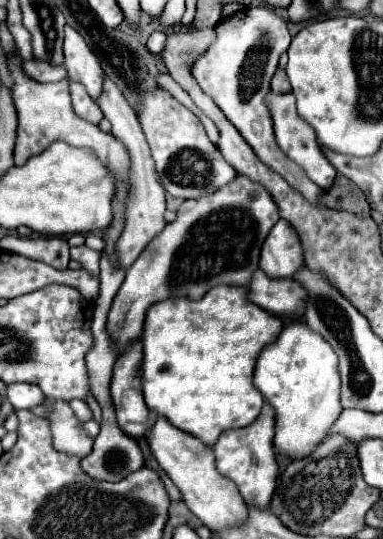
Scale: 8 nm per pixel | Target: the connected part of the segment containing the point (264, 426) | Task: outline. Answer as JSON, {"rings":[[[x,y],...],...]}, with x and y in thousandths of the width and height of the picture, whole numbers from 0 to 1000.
{"rings":[[[689,750],[684,768],[663,787],[627,798],[585,801],[559,827],[569,876],[585,887],[601,887],[606,894],[616,894],[642,935],[668,939],[679,946],[705,942],[710,917],[721,909],[721,887],[726,887],[726,857],[721,857],[721,835],[715,835],[710,813],[715,813],[715,764],[705,750]]]}

